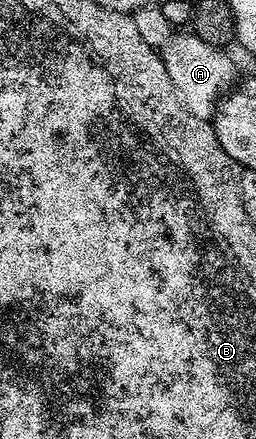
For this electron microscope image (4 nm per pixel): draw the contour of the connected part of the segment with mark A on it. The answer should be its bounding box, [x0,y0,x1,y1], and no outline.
[159,30,238,120]

